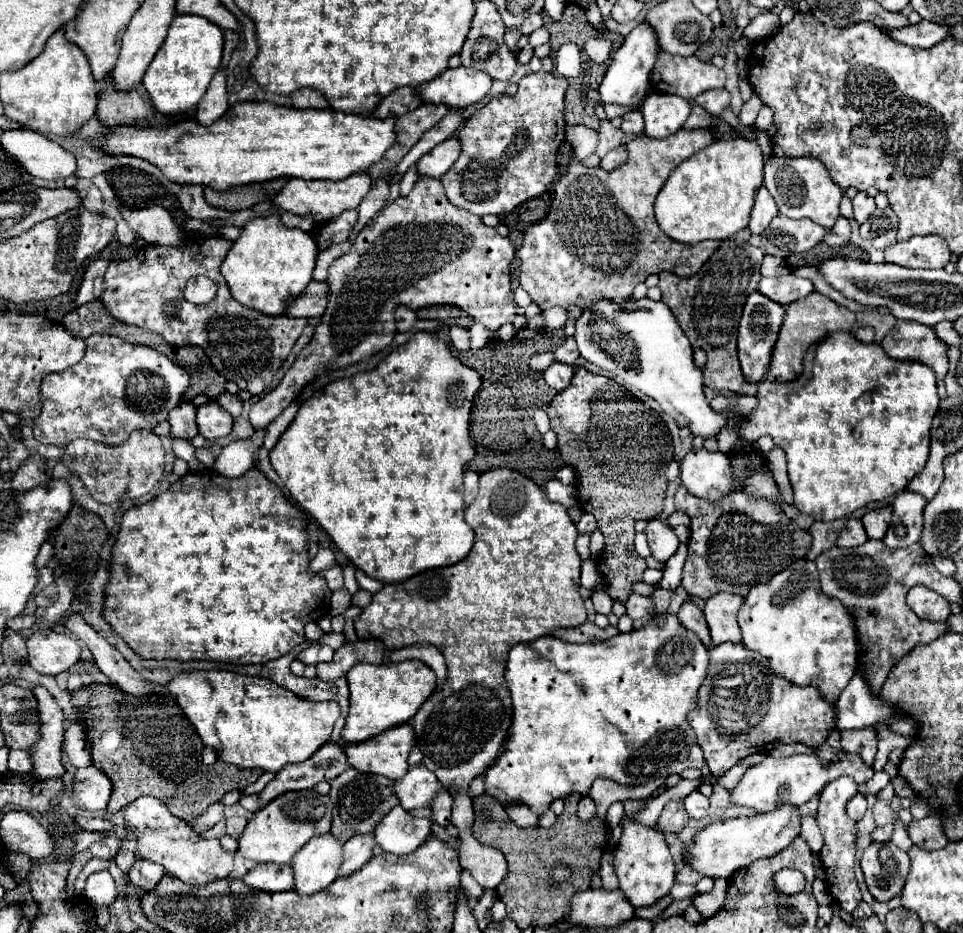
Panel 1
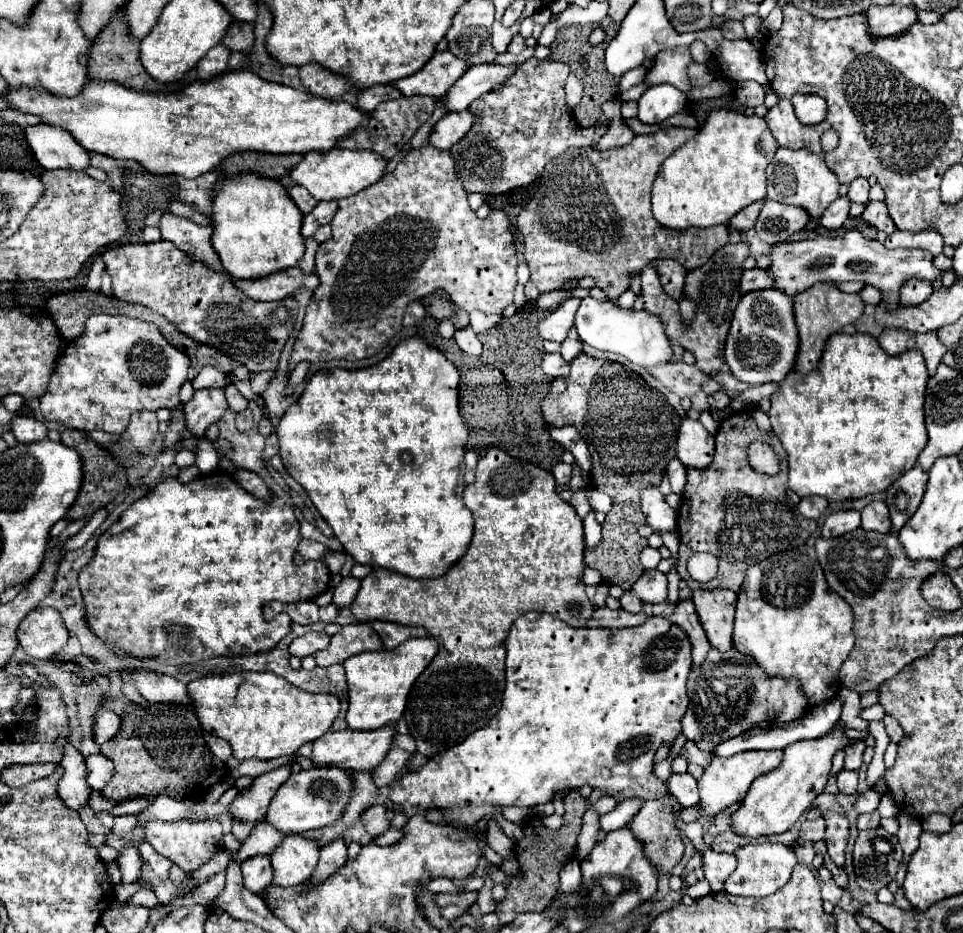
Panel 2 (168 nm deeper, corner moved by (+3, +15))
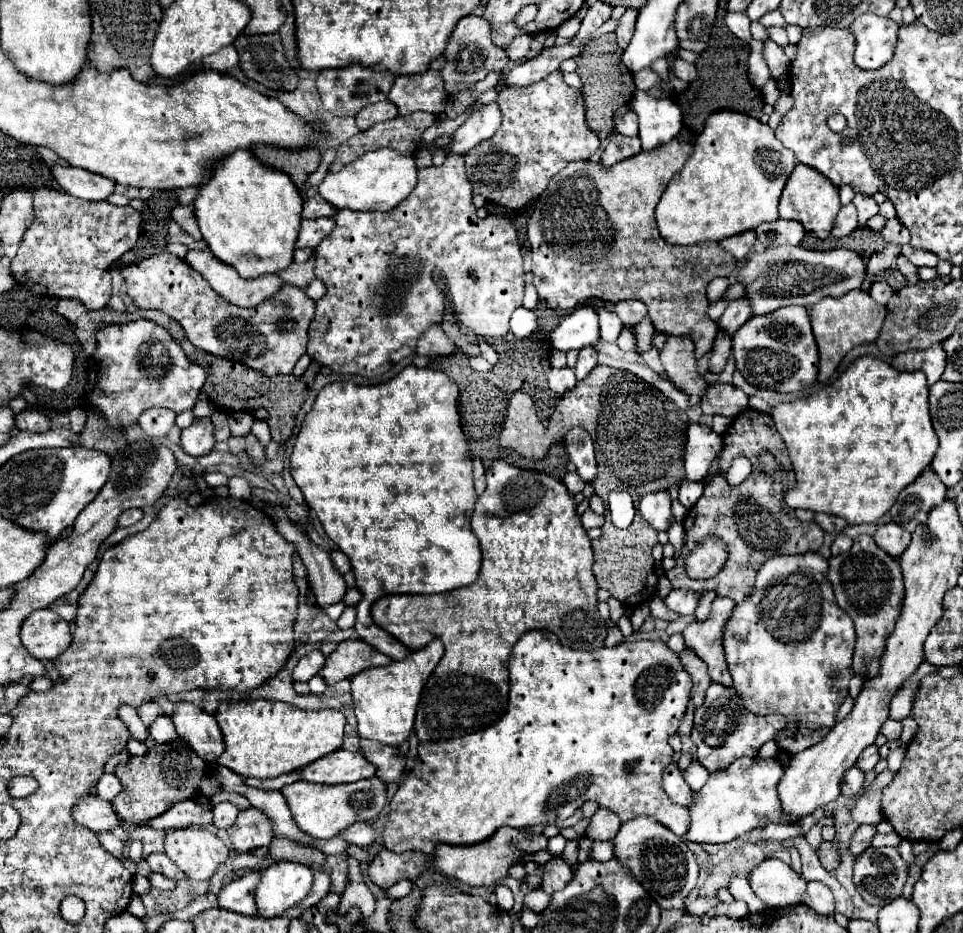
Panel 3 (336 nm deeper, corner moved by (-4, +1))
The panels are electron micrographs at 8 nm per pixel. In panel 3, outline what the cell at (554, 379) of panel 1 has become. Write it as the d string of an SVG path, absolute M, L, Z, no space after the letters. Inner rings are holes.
M571 367L551 369L547 381L549 381L549 389L555 391L555 393L559 393L559 395L571 391L571 389L575 387L575 383L577 383L577 379L575 379L575 371L573 371Z

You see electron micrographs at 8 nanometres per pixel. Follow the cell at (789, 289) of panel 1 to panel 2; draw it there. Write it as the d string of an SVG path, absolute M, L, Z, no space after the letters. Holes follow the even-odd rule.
M754 267L754 269L744 271L744 275L740 279L740 289L744 293L758 291L758 289L770 289L774 285L776 285L776 279L772 277L770 269L758 269L758 267Z

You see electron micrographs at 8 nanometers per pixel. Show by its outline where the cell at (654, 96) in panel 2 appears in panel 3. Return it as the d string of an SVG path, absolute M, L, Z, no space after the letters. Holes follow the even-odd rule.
M637 89L631 99L631 109L639 115L639 139L645 151L669 143L683 127L681 111L671 99L653 97Z

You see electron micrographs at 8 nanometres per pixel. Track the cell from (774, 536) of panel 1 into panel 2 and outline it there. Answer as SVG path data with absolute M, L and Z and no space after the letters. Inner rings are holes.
M748 411L732 413L722 419L716 433L714 461L702 471L688 469L688 481L682 493L682 505L678 509L678 573L690 589L726 587L738 593L748 567L774 557L780 551L804 545L806 539L816 531L816 521L802 517L786 497L788 461L780 441L774 445L774 451L780 457L780 473L776 475L766 475L750 467L748 447L752 441L778 439L760 431ZM698 551L718 557L718 573L712 581L694 581L686 569L688 559Z

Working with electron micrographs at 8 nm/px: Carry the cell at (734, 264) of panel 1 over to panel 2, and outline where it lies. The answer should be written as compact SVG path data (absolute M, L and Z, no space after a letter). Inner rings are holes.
M728 243L720 247L702 267L692 269L686 273L686 281L682 287L682 293L686 299L696 301L696 317L684 325L678 309L678 301L672 299L662 283L660 273L656 267L656 261L650 261L642 269L642 293L644 293L644 309L658 315L666 323L666 333L670 339L678 341L684 349L692 351L696 357L696 367L704 371L706 375L714 375L724 367L724 345L730 331L730 321L734 315L734 309L740 301L740 277L744 273L742 263L750 257L750 245L748 243Z

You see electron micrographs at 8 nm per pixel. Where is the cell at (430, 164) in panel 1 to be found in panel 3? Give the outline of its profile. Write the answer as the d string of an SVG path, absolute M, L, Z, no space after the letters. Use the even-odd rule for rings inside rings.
M489 103L473 111L473 115L455 131L451 141L451 153L465 155L477 143L491 139L491 135L495 135L495 131L499 129L499 123L501 123L501 111L497 103Z

